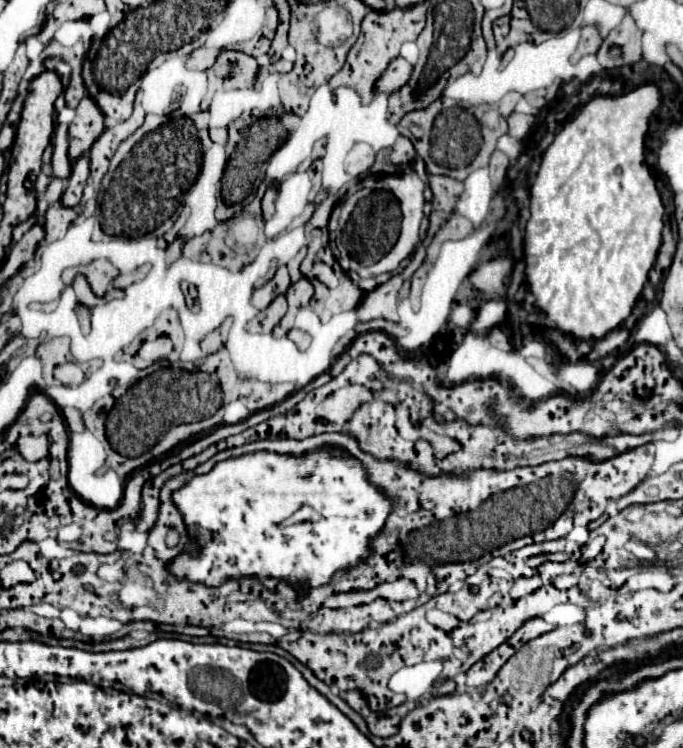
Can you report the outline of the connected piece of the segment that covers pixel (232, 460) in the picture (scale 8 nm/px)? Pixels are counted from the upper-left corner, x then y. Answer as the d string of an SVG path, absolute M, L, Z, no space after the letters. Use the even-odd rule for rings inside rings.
M323 445L321 449L317 451L311 451L305 459L303 465L295 465L295 461L289 461L289 455L281 455L281 453L273 453L273 451L255 451L255 453L245 453L241 457L229 457L229 459L223 459L219 463L215 463L215 467L205 473L205 475L195 475L187 485L183 485L181 489L173 491L173 503L175 507L179 509L185 525L187 525L187 531L191 535L191 525L195 529L193 533L193 541L197 543L197 553L191 553L191 551L181 551L175 559L171 559L167 563L167 571L177 577L179 581L193 581L193 583L201 583L201 585L207 585L207 587L219 587L223 585L225 581L229 579L241 579L241 577L257 577L269 591L277 591L277 585L279 583L287 583L289 587L293 587L297 591L297 599L303 599L307 595L307 589L311 587L321 587L321 585L327 585L331 581L331 577L337 573L337 571L347 571L347 569L353 569L359 565L359 559L367 559L373 549L371 549L371 541L385 529L385 521L393 509L393 499L385 493L383 487L371 483L369 479L369 473L367 469L363 467L363 463L353 457L347 449L343 447L337 447L337 445ZM307 505L311 509L311 519L307 515L307 519L293 519L291 517L297 517L299 509Z

